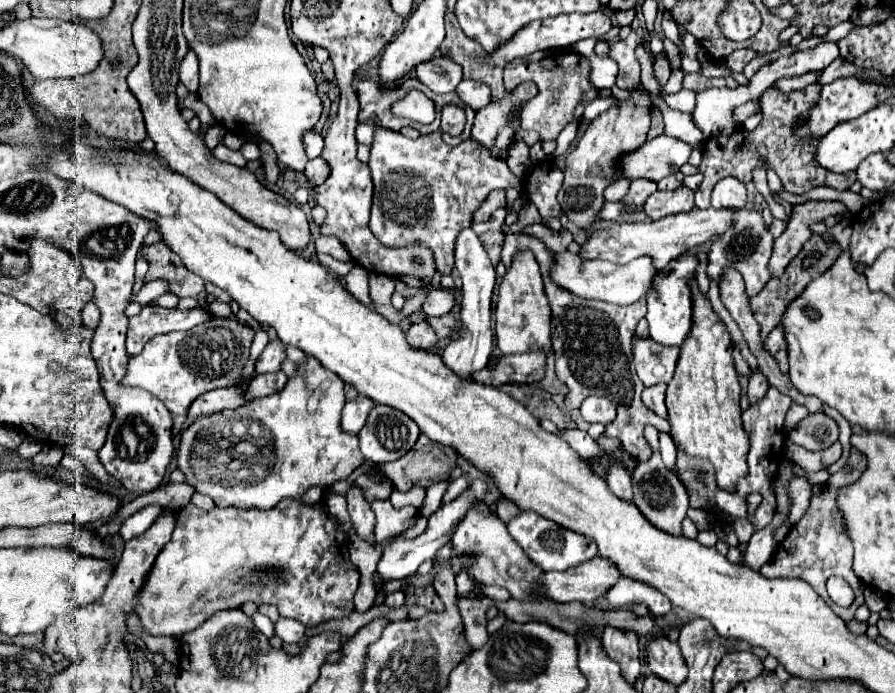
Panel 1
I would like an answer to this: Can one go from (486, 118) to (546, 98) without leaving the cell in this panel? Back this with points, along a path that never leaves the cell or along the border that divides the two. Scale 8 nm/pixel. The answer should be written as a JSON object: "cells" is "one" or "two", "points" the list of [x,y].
{"cells":"two","points":[[507,93],[514,93],[520,84],[526,82],[534,83],[538,87],[538,93],[535,93],[534,97],[520,102],[521,110],[519,113]]}

